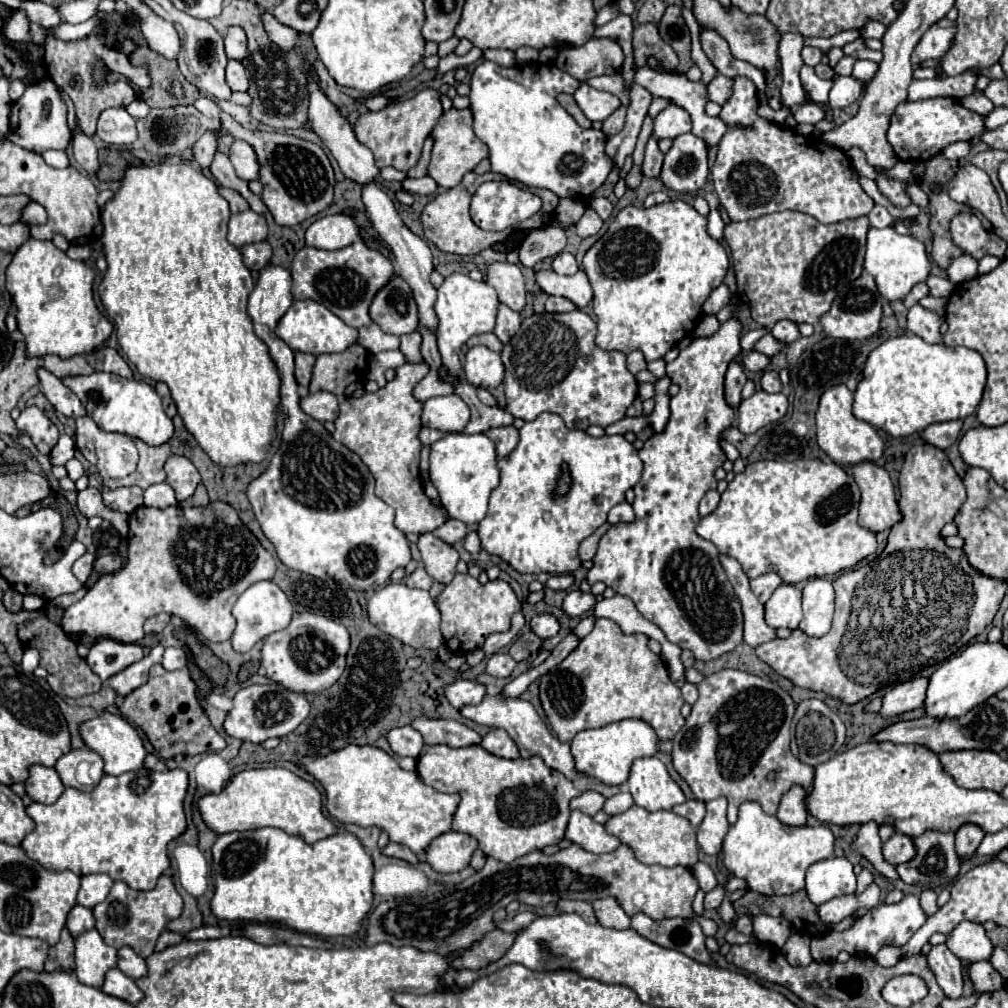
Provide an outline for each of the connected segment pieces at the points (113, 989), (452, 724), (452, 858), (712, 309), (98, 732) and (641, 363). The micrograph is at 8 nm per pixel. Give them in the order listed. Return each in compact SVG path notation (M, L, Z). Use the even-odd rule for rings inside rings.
M111 968L107 974L105 974L105 982L101 986L101 990L105 994L111 994L111 996L117 996L121 1000L127 1000L129 1004L137 1004L141 998L143 998L143 992L137 988L135 980L131 980L129 976L125 976L121 970L117 968Z
M419 716L411 722L411 726L421 732L425 744L447 744L451 748L459 748L481 742L481 736L475 730L457 720Z
M451 830L431 840L425 848L425 860L437 872L459 872L469 864L475 848L477 840L473 836Z
M721 284L719 288L715 288L715 290L709 294L709 298L707 298L705 306L703 306L703 314L705 314L705 316L711 316L711 314L719 312L723 306L729 304L729 296L731 296L731 292L729 292L729 288L727 288L725 284Z
M101 714L93 720L87 720L79 726L79 732L81 732L81 738L83 742L95 750L103 762L105 762L105 774L111 774L111 776L119 776L123 772L131 772L131 770L139 770L143 766L143 760L145 760L145 748L143 748L143 742L139 738L139 734L135 732L135 728L121 716L115 716L115 714Z
M635 350L635 352L631 352L627 356L627 368L629 368L631 374L637 374L637 372L645 370L645 358L643 358L643 354L639 350Z

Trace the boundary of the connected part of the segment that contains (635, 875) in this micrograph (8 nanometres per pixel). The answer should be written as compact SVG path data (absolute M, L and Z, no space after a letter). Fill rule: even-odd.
M571 844L551 856L545 856L543 852L529 852L513 862L497 862L495 858L487 858L483 870L475 872L457 886L445 888L443 892L385 900L369 912L367 934L361 942L363 946L387 942L393 946L411 946L421 952L429 950L437 954L449 954L453 950L467 948L479 940L483 932L493 930L493 912L507 906L515 898L529 906L545 906L563 898L593 902L607 896L617 898L629 916L643 912L653 920L675 916L693 918L701 924L705 936L713 936L717 932L717 924L697 916L691 908L697 890L699 884L689 868L643 864L635 860L631 848L625 844L609 854L593 854L577 844Z

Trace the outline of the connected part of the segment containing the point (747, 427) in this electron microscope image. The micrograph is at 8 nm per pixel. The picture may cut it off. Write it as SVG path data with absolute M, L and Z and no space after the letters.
M765 390L755 392L751 398L741 400L737 408L739 416L739 430L743 434L753 434L759 428L767 426L769 422L775 422L783 418L787 412L787 396L785 394L769 394Z

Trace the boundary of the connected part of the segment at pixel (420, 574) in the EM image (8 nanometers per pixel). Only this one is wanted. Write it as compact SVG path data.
M419 566L413 574L409 574L409 576L405 578L405 584L407 584L409 588L423 588L423 590L429 590L431 584L433 584L433 578L425 572L423 566Z

